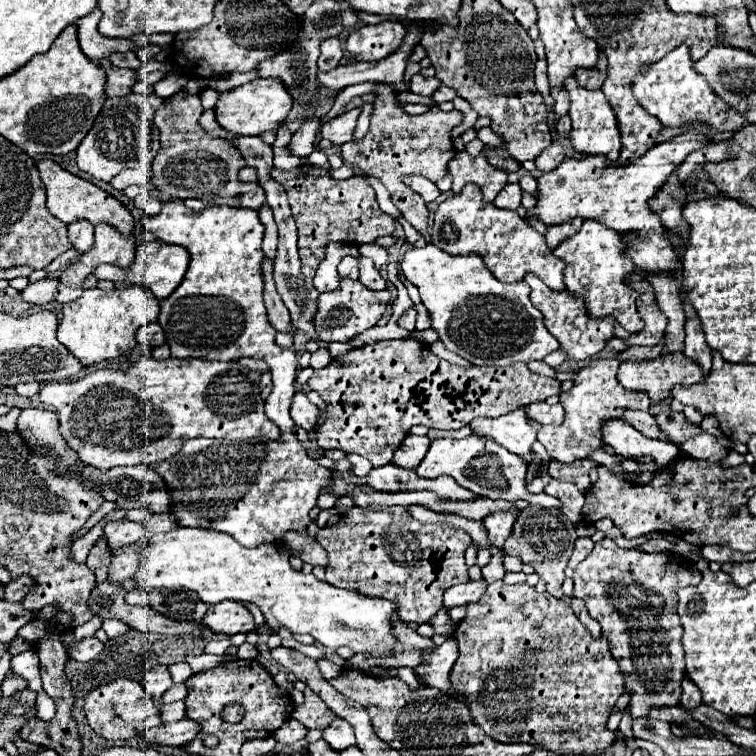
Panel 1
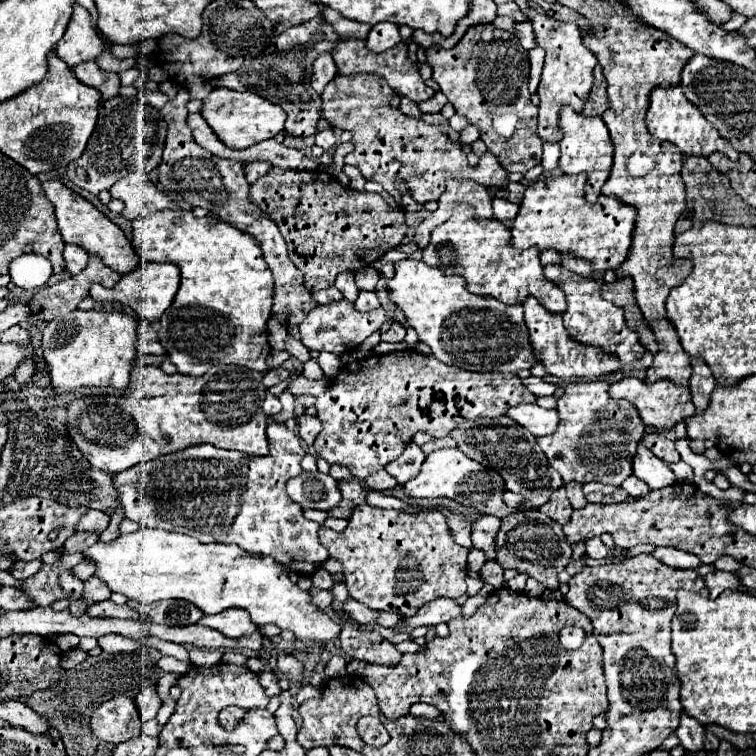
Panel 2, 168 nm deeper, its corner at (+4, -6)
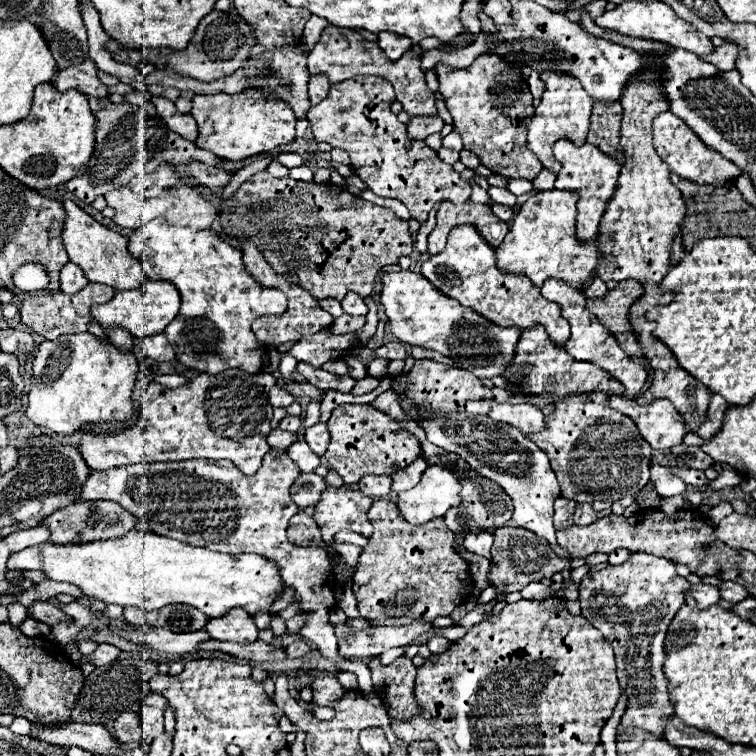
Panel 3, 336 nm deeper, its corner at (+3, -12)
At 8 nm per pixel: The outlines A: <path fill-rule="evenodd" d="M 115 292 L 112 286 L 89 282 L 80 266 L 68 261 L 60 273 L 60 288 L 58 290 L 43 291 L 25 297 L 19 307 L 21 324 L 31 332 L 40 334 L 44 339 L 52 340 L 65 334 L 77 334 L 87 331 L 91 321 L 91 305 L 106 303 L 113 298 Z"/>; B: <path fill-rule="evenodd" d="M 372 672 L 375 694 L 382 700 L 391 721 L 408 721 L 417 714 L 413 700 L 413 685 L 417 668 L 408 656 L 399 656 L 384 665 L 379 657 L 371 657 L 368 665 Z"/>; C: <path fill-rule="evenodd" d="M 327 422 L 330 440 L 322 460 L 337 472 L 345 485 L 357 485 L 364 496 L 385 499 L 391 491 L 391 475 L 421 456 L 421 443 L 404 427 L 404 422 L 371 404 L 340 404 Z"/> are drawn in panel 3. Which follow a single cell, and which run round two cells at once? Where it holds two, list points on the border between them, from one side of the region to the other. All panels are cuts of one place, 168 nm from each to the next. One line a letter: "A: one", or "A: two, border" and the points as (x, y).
A: two, border (89, 282), (73, 293), (65, 293), (58, 289)
B: one
C: two, border (390, 475), (368, 473), (359, 480), (357, 485)

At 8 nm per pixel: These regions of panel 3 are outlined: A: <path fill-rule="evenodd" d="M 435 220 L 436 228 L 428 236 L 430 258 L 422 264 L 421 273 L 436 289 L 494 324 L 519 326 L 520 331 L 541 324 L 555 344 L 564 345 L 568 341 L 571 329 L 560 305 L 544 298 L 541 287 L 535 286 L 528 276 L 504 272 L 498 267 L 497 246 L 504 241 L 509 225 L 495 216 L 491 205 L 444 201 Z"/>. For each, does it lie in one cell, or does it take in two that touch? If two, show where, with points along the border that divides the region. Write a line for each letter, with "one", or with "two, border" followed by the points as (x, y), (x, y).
A: two, border (496, 249), (470, 223), (463, 222), (456, 224), (449, 231), (444, 246), (430, 255)

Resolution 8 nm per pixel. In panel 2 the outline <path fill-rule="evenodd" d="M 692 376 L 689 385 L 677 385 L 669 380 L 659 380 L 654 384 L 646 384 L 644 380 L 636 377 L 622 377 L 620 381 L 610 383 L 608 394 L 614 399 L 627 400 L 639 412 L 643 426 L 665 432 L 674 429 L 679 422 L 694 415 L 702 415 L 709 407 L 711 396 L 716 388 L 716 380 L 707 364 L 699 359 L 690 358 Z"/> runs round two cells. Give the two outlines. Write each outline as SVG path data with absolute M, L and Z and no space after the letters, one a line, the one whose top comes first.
M690 358L692 376L689 379L689 389L692 403L695 405L695 415L702 415L709 407L711 396L716 388L716 380L707 364L699 359Z
M622 377L620 381L610 383L608 394L614 399L627 400L639 412L643 426L665 432L674 429L679 422L695 415L689 385L677 385L669 380L659 380L654 384L646 384L636 377Z

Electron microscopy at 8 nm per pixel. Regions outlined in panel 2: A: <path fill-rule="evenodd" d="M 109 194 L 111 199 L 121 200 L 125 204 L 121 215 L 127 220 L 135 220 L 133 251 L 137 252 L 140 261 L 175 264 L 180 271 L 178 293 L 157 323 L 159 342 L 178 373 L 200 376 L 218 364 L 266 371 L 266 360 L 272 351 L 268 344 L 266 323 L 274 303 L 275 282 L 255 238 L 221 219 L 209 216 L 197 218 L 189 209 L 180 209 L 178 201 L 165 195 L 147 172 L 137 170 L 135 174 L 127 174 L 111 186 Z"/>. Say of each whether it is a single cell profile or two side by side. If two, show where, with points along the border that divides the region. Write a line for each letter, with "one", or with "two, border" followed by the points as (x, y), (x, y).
A: two, border (180, 210), (170, 208), (159, 209), (142, 215), (135, 220)

